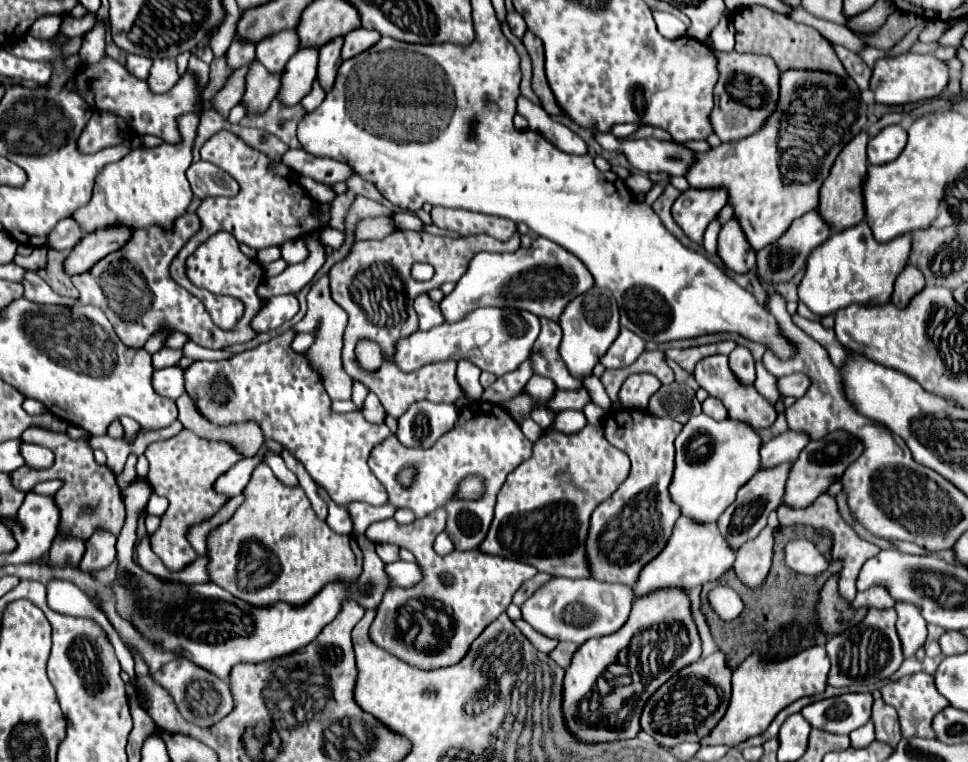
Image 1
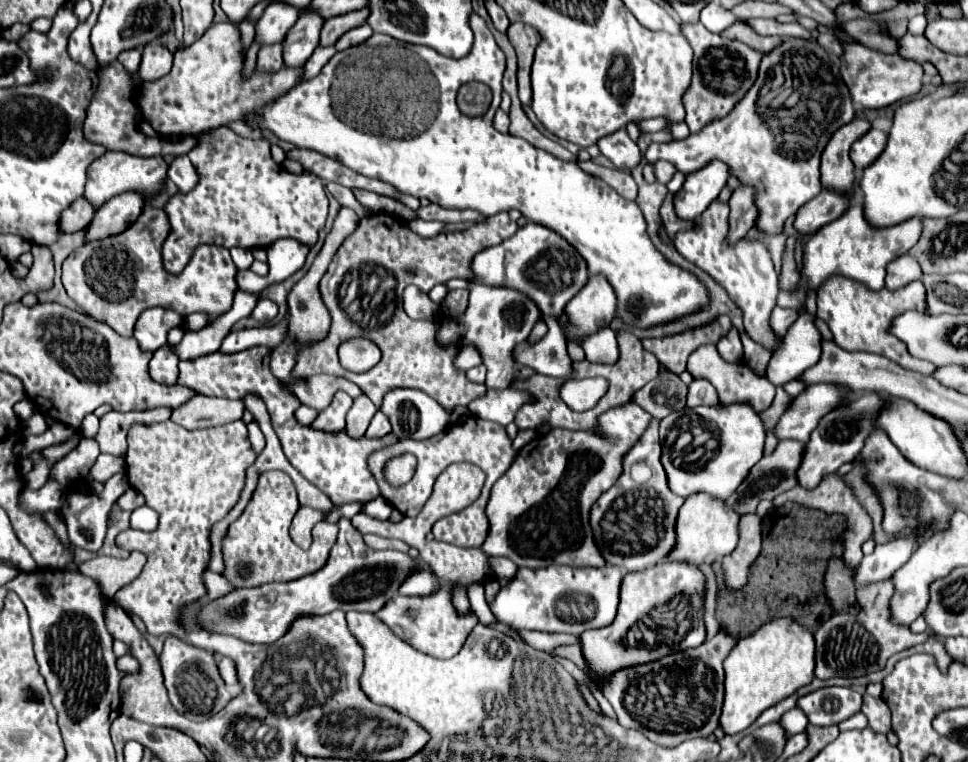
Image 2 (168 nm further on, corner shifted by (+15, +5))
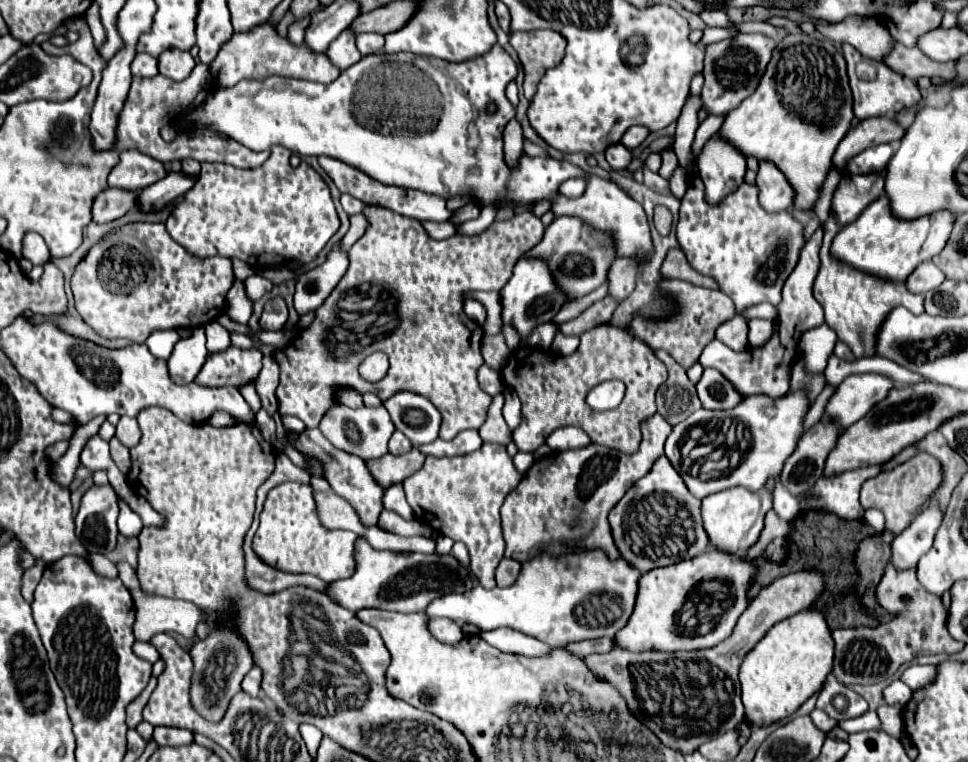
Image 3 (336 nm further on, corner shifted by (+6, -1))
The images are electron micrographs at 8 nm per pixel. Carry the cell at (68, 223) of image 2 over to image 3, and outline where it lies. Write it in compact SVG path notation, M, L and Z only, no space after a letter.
M116 187L104 189L94 199L92 221L108 223L118 217L124 217L130 209L138 207L138 195L140 191L128 191L128 189L116 189Z

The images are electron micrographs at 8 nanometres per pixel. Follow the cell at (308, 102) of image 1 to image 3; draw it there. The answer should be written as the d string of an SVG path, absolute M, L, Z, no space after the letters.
M348 27L348 29L344 29L332 43L330 43L330 47L328 47L328 57L330 57L330 61L336 65L336 67L340 67L340 71L344 71L346 67L350 67L350 65L354 65L362 55L358 53L358 49L356 49L356 33Z

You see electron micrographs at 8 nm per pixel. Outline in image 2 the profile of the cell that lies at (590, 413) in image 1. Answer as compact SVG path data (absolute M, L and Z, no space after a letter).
M581 379L581 381L565 381L559 389L561 399L567 403L569 409L573 411L587 411L593 405L597 405L597 401L603 397L607 389L607 381L605 379Z

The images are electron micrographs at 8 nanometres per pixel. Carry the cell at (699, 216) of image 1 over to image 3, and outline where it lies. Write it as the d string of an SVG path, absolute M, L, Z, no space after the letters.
M720 133L712 135L698 155L698 171L706 185L706 201L718 203L744 183L746 155Z

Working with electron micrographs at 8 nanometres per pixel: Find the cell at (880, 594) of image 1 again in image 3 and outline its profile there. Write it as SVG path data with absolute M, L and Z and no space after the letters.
M933 501L927 510L920 513L900 535L892 541L892 565L896 567L916 567L918 559L930 551L934 535L942 523L943 514L937 502Z

